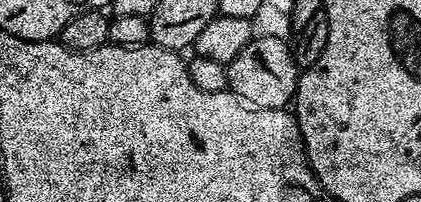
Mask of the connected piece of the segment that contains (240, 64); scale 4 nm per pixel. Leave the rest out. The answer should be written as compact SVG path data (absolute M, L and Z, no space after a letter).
M255 35L244 47L244 51L240 51L240 55L236 55L236 59L232 59L232 63L226 66L226 74L229 92L247 106L256 109L286 109L293 102L294 93L298 90L300 70L294 61L293 48L287 42L285 45L278 37Z

